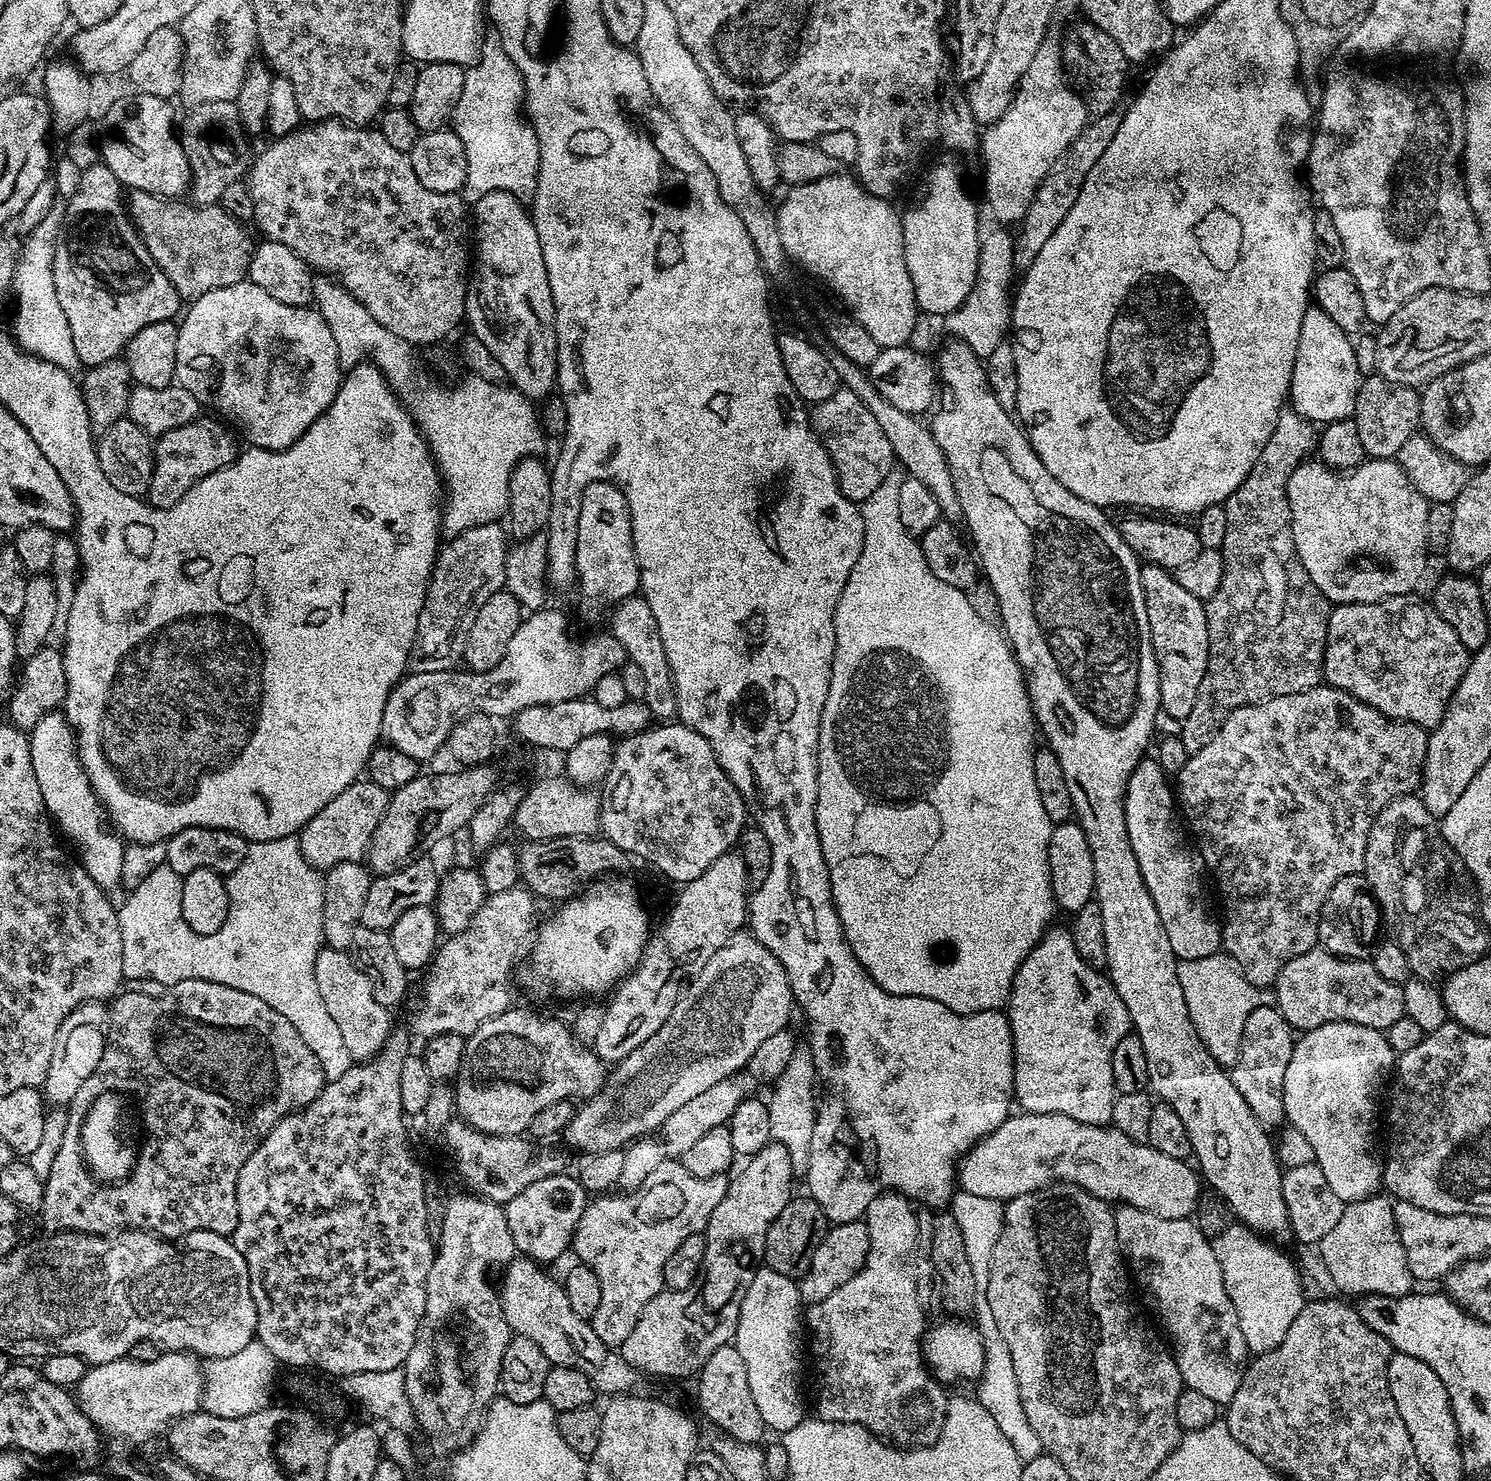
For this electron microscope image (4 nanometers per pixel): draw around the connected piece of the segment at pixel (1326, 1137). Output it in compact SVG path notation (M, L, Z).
M1341 1020L1333 1024L1323 1024L1317 1028L1307 1029L1301 1036L1304 1037L1299 1037L1296 1040L1294 1050L1290 1054L1290 1066L1286 1066L1284 1114L1287 1123L1291 1127L1302 1130L1302 1134L1306 1134L1306 1142L1310 1142L1310 1146L1314 1146L1314 1154L1316 1155L1315 1164L1320 1167L1322 1174L1326 1174L1326 1182L1330 1182L1330 1187L1334 1190L1334 1194L1338 1194L1338 1198L1342 1198L1342 1202L1345 1205L1375 1196L1381 1191L1384 1179L1381 1157L1379 1155L1376 1157L1376 1103L1380 1100L1380 1091L1383 1088L1385 1091L1386 1081L1393 1075L1398 1053L1392 1049L1387 1035L1381 1029L1371 1028L1370 1026L1358 1026L1357 1024L1342 1022Z

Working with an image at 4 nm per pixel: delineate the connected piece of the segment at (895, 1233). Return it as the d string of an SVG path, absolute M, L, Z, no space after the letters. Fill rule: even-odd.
M883 1192L880 1196L875 1196L868 1204L868 1211L862 1217L866 1230L870 1234L870 1250L866 1254L866 1262L846 1286L838 1286L830 1298L822 1298L822 1302L807 1305L806 1308L806 1336L810 1341L810 1364L816 1367L816 1412L815 1415L826 1422L846 1422L847 1424L857 1424L866 1430L870 1430L881 1440L893 1445L906 1448L927 1448L940 1436L940 1431L944 1425L944 1419L948 1413L949 1393L945 1385L932 1375L925 1359L924 1346L922 1341L926 1336L924 1319L926 1313L924 1307L918 1302L918 1290L914 1287L914 1261L916 1261L916 1239L920 1233L920 1228L916 1225L916 1212L913 1201L908 1197L900 1195L898 1192Z

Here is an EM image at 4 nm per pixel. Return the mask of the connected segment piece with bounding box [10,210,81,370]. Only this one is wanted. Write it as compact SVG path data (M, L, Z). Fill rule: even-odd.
M59 211L46 214L46 218L42 218L42 222L38 222L38 226L23 237L24 245L21 248L19 245L15 253L10 292L13 297L16 295L16 317L12 320L11 331L16 343L30 355L59 368L76 370L81 363L74 350L74 338L70 338L70 322L66 322L66 314L62 314L62 306L58 302L58 290L54 290L52 273L52 259L61 223Z

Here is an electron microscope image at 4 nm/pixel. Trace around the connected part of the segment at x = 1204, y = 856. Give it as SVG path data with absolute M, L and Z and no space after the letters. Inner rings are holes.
M1321 682L1305 692L1275 696L1261 704L1251 704L1234 710L1224 719L1214 738L1210 738L1210 742L1206 742L1202 750L1189 755L1186 764L1174 776L1178 808L1198 849L1199 859L1207 871L1208 868L1212 871L1212 876L1216 879L1216 888L1220 891L1220 900L1224 903L1224 920L1222 916L1220 930L1223 951L1239 968L1246 982L1250 982L1255 988L1267 989L1267 984L1268 987L1275 985L1278 974L1282 966L1286 966L1286 962L1317 947L1316 919L1326 902L1326 894L1330 894L1330 886L1334 886L1338 878L1363 873L1366 838L1370 838L1370 830L1376 816L1397 796L1406 796L1419 789L1420 778L1424 775L1424 755L1428 752L1428 734L1427 728L1405 720L1391 720L1389 716L1362 703L1346 690L1338 690Z

